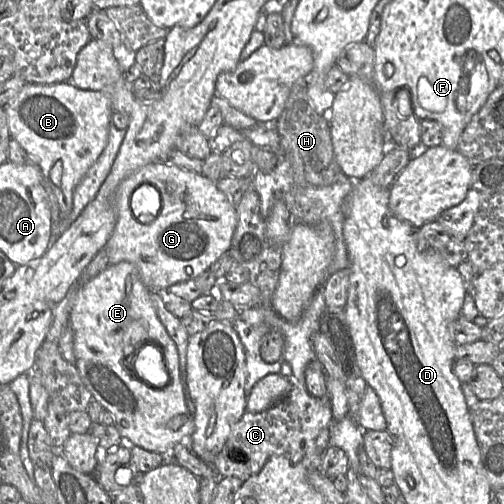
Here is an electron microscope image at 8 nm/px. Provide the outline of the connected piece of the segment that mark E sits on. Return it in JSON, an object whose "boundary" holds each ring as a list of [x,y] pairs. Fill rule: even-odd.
{"boundary":[[[132,263],[109,265],[80,287],[68,324],[74,335],[74,364],[92,399],[113,415],[122,437],[161,454],[165,462],[172,460],[173,447],[189,438],[194,422],[185,401],[177,347],[157,316],[151,292]],[[143,344],[154,345],[163,354],[166,377],[153,387],[138,379],[134,370],[135,349]]]}

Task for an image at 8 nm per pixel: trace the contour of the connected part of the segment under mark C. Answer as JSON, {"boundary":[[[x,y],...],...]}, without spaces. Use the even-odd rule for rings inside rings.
{"boundary":[[[292,384],[291,390],[268,409],[258,413],[245,411],[211,465],[218,477],[234,477],[244,482],[259,473],[271,456],[284,455],[297,464],[305,453],[325,452],[331,446],[332,427],[329,397],[312,397],[305,388]]]}

